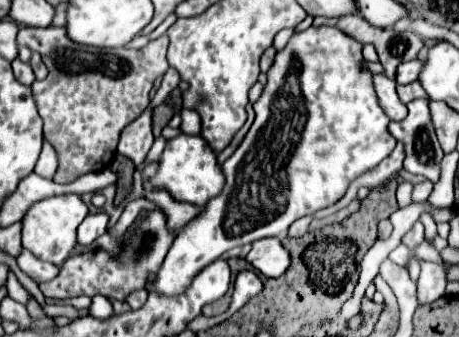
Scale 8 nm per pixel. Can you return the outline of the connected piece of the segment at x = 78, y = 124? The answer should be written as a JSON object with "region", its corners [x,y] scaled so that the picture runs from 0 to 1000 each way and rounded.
{"region":[[[50,80],[41,86],[37,128],[63,139],[68,151],[81,151],[94,169],[94,187],[107,211],[98,240],[76,240],[68,252],[85,341],[94,353],[94,395],[98,412],[120,436],[129,466],[129,496],[115,525],[120,543],[155,543],[168,525],[198,513],[198,507],[224,507],[242,490],[255,442],[259,401],[272,371],[281,371],[290,353],[298,353],[312,323],[325,312],[325,270],[342,228],[351,228],[364,205],[364,134],[368,110],[355,104],[338,122],[329,122],[312,145],[216,145],[216,139],[185,139],[172,128],[159,128],[146,110],[142,80]]]}

